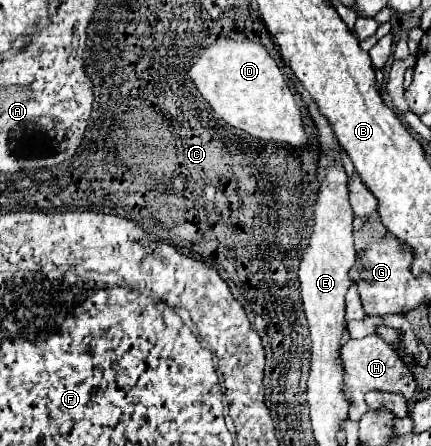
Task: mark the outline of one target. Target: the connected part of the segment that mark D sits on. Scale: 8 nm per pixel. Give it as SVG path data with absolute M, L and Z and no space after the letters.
M220 38L214 44L210 44L198 58L196 64L190 66L188 76L192 78L194 86L200 88L200 94L204 100L212 106L212 110L222 118L226 124L240 128L248 132L250 136L256 136L260 140L268 142L284 142L292 146L304 146L306 134L302 128L302 116L294 102L294 94L290 92L288 84L284 82L284 74L278 68L278 62L266 52L266 48L252 40L232 40L232 38Z

